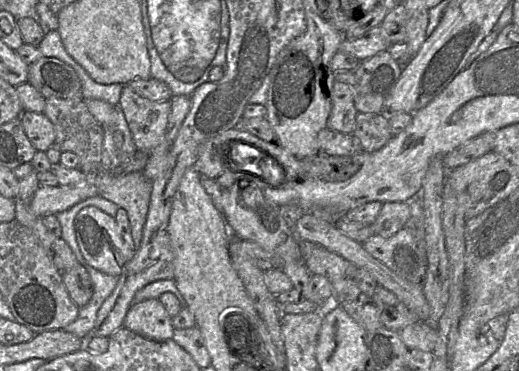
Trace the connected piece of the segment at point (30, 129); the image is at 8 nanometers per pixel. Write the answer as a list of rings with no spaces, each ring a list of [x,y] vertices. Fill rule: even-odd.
[[[24,111],[20,115],[23,129],[36,150],[46,152],[55,144],[55,129],[44,113]]]

